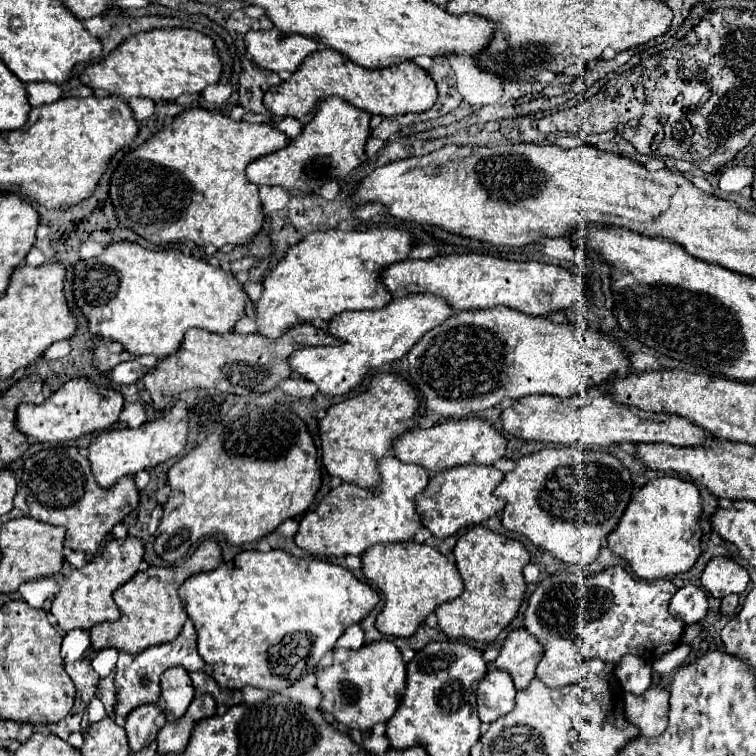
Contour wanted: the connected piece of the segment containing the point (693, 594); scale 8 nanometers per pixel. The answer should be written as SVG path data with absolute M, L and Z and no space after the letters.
M698 586L680 588L670 600L672 616L680 618L684 624L700 622L708 612L708 598Z

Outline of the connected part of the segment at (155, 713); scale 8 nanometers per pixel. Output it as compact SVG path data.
M144 704L134 708L128 716L126 716L126 734L128 734L128 744L132 748L132 752L138 752L140 748L148 746L152 740L156 740L158 734L158 726L156 726L156 718L162 714L160 706L156 704Z

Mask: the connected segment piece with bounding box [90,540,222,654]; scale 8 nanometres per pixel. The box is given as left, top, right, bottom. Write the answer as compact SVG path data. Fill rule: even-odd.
M204 540L196 548L196 552L178 566L172 566L172 568L154 568L152 566L148 570L136 572L132 576L132 580L128 580L124 586L120 586L114 592L114 600L120 608L120 620L108 622L108 624L96 624L90 628L92 648L96 652L104 650L104 648L116 648L120 652L138 654L150 646L172 642L180 634L180 630L188 618L184 612L184 606L180 602L178 588L192 574L198 574L204 570L214 570L220 566L220 562L222 562L222 556L220 556L218 542Z

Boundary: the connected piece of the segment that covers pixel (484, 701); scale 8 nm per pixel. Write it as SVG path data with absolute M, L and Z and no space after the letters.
M490 668L488 674L480 680L476 690L478 716L484 724L490 724L514 708L516 688L512 676L504 670Z

